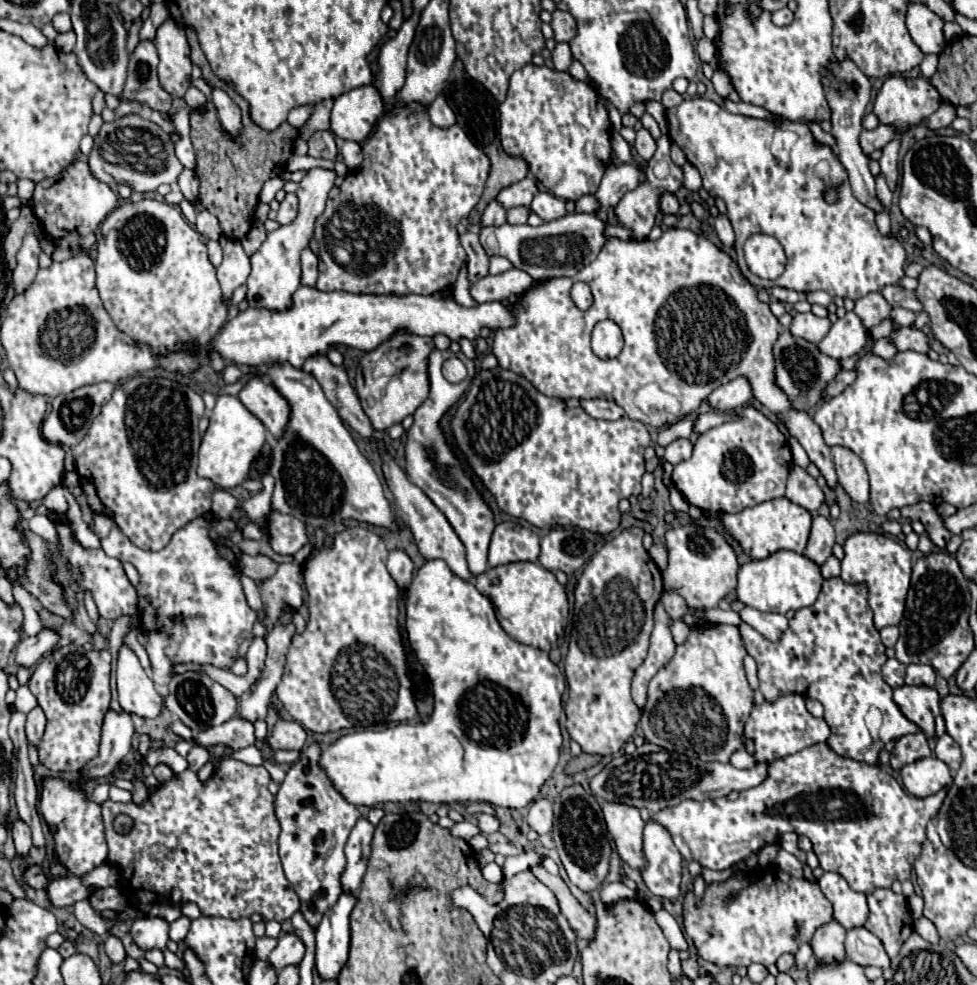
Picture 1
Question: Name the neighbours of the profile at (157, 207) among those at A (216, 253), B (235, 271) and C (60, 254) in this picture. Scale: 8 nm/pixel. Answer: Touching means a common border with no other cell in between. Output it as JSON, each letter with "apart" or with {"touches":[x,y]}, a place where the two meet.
{"A":{"touches":[208,256]},"B":{"touches":[219,283]},"C":{"touches":[107,215]}}

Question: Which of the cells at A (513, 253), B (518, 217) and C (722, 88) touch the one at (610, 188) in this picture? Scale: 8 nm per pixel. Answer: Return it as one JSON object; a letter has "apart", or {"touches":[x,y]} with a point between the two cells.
{"A":{"touches":[600,216]},"B":"apart","C":"apart"}

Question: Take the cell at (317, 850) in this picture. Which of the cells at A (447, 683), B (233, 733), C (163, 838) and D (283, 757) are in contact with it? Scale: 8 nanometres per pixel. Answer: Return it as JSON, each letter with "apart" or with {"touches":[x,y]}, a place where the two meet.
{"A":{"touches":[331,783]},"B":"apart","C":{"touches":[280,858]},"D":{"touches":[295,761]}}

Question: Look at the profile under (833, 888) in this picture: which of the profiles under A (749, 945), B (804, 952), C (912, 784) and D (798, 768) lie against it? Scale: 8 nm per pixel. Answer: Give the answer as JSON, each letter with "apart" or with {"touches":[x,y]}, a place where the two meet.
{"A":{"touches":[826,897]},"B":"apart","C":"apart","D":{"touches":[846,881]}}

